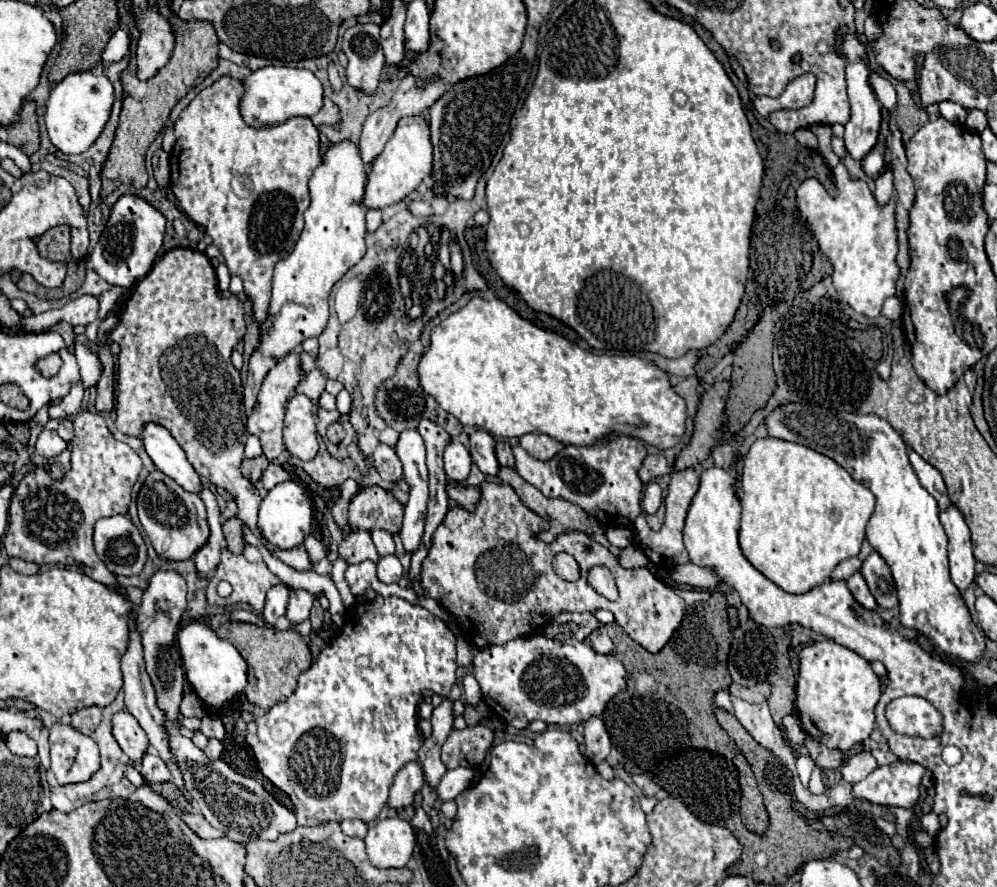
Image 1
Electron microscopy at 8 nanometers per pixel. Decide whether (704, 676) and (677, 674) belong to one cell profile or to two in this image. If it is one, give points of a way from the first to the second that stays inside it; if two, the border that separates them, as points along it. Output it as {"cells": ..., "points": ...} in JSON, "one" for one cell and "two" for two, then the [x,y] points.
{"cells":"one","points":[[691,675]]}

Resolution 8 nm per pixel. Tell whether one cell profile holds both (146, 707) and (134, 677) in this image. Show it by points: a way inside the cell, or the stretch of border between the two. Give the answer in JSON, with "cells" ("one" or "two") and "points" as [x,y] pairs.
{"cells":"one","points":[[138,694]]}

